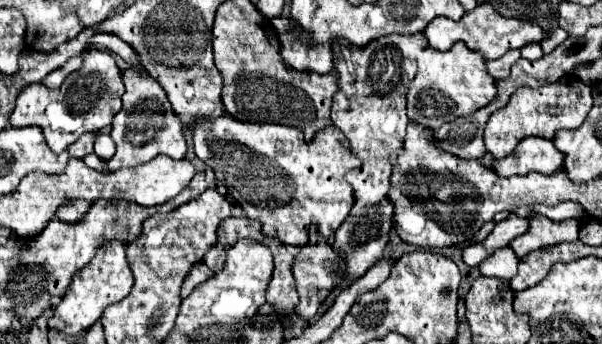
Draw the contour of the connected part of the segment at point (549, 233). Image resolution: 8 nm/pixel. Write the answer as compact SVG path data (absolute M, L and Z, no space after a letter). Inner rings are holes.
M533 215L531 219L531 229L519 237L515 237L509 247L517 251L517 259L529 255L529 251L541 249L545 245L557 245L565 241L577 241L579 233L579 221L577 219L567 219L561 223L555 221L545 221L541 215Z

